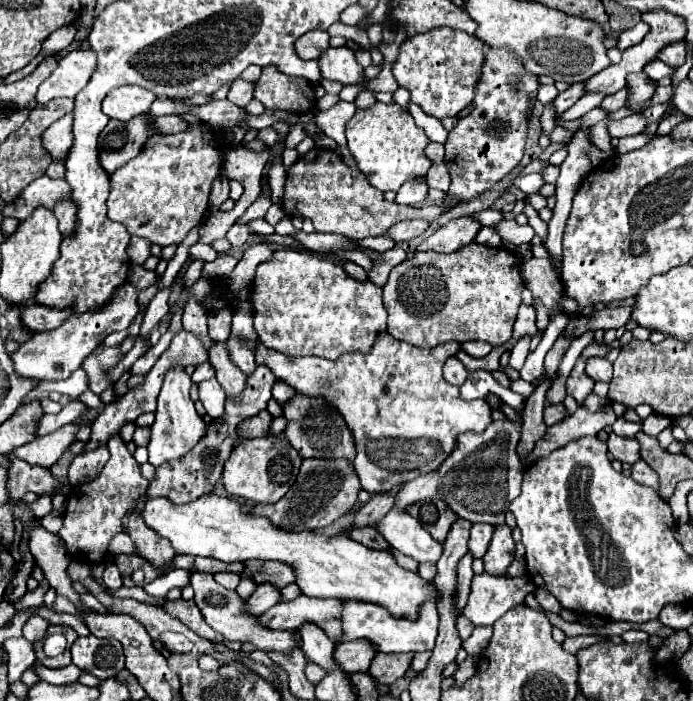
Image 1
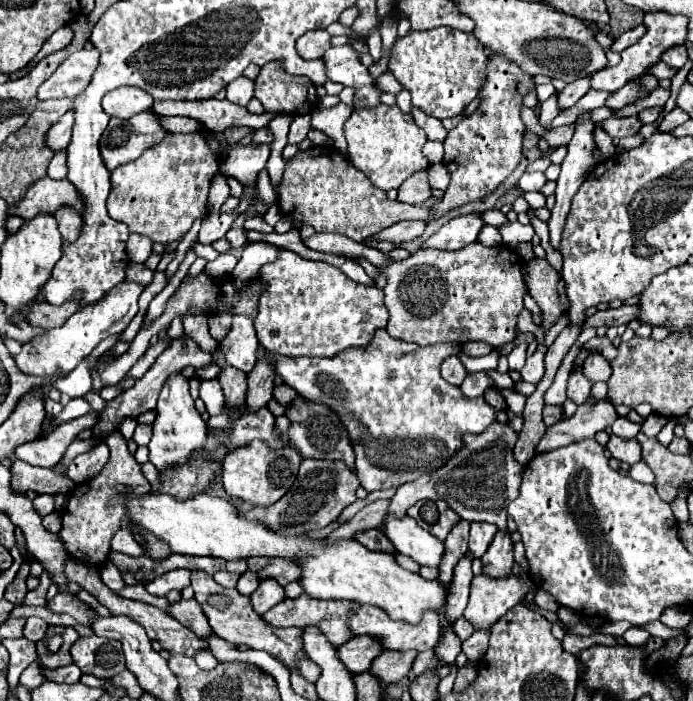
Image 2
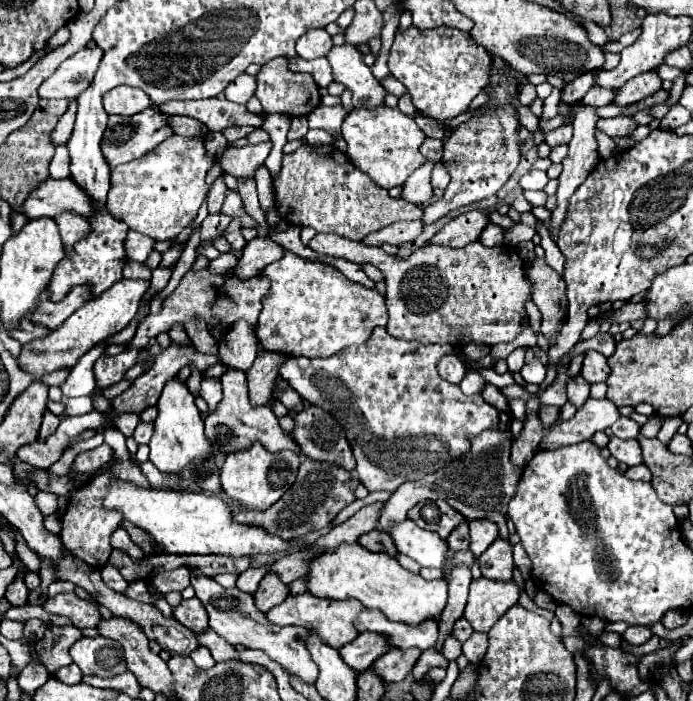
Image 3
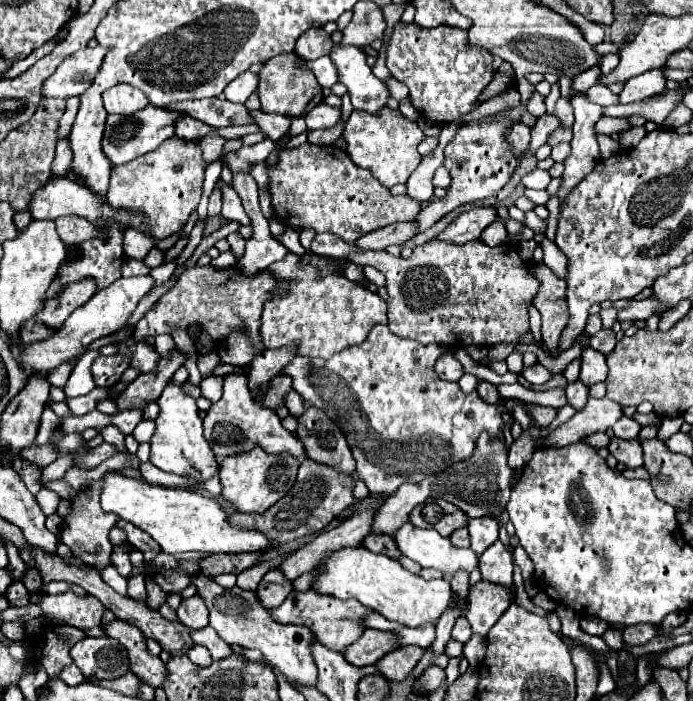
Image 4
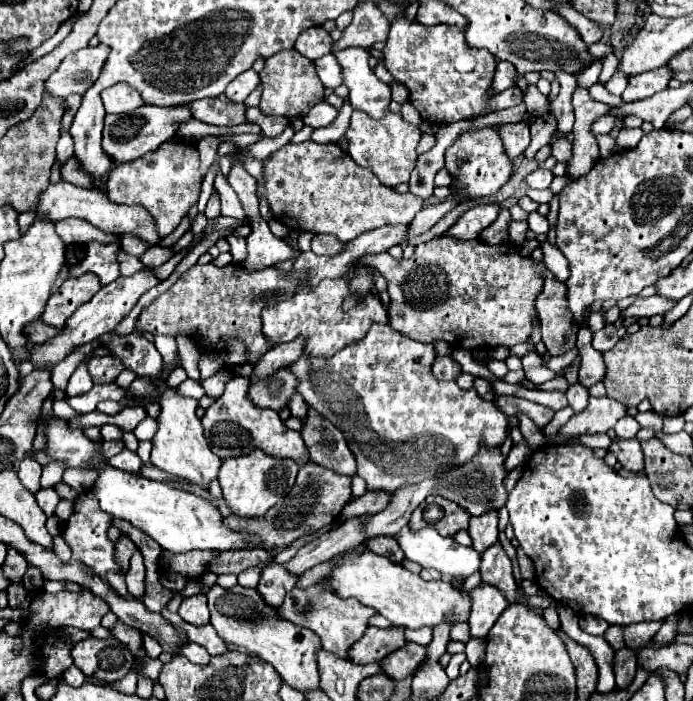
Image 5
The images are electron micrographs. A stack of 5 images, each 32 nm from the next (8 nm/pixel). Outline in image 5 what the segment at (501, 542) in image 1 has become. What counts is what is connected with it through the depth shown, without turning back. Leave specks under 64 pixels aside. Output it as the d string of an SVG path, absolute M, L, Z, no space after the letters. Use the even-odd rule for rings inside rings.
M500 542L490 546L480 556L480 574L484 582L500 588L508 598L508 602L516 602L516 582L512 576L512 562L506 556Z

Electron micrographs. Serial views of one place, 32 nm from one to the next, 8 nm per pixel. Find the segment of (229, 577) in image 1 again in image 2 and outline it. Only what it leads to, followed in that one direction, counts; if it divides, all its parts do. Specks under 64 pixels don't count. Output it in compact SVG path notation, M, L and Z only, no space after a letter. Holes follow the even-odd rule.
M216 572L214 574L214 580L220 582L224 588L236 588L236 582L238 582L238 574L232 574L232 572Z

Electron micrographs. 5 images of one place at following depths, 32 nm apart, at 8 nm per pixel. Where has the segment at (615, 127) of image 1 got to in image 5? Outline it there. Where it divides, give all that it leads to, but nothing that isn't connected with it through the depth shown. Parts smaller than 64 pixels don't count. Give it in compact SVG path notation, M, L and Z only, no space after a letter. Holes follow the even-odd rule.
M602 116L592 124L592 132L594 134L608 134L612 132L616 126L616 118L614 116Z

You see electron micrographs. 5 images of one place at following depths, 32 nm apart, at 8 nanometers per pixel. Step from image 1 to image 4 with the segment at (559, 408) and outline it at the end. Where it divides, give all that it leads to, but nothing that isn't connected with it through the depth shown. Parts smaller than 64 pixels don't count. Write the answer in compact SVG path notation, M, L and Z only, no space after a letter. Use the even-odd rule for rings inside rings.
M526 406L526 412L542 426L548 428L552 424L552 420L556 418L556 408L544 408L544 406Z

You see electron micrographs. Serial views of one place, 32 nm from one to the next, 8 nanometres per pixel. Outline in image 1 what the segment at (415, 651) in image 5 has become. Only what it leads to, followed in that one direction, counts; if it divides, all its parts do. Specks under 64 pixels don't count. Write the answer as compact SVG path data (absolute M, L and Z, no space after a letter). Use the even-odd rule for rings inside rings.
M376 654L368 668L368 674L380 684L394 684L398 678L406 674L406 670L410 668L410 660L412 660L412 654L408 656Z

